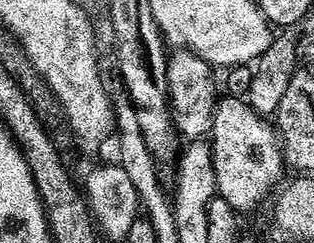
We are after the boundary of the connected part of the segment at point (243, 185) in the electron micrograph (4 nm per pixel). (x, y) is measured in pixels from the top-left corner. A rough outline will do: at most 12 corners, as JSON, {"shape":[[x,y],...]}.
{"shape":[[220,97],[209,143],[218,197],[255,210],[284,177],[278,133]]}

